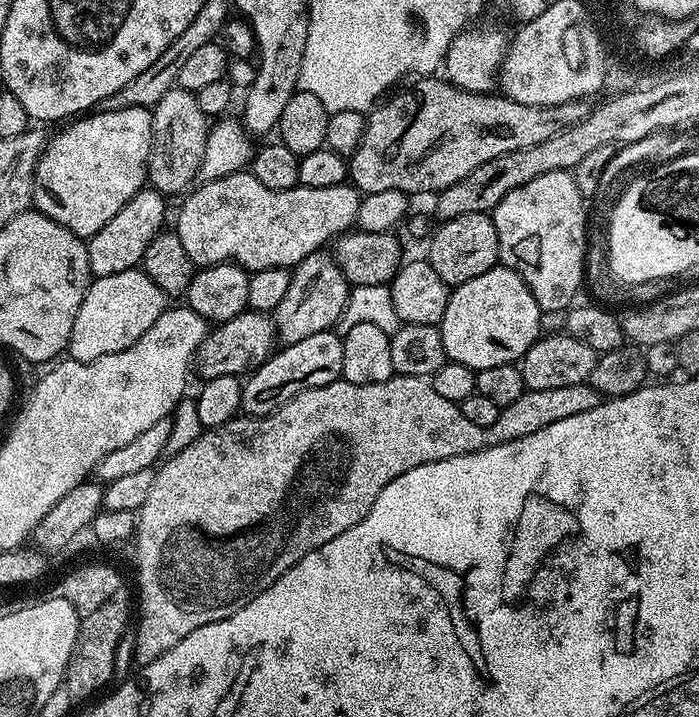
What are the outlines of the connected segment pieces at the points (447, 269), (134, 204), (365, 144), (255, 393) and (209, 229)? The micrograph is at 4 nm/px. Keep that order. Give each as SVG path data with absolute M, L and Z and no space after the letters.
M489 213L462 214L462 218L450 218L439 227L427 241L426 259L430 266L434 266L434 271L438 273L438 278L442 278L442 282L450 286L470 282L470 278L478 278L478 274L486 274L486 270L497 267L500 259L498 230L494 230L494 222Z
M145 186L126 202L126 206L122 206L122 210L118 210L118 214L114 214L114 218L110 218L110 222L106 222L106 226L102 226L102 230L98 230L98 234L87 237L88 265L93 277L131 272L143 261L146 246L150 246L165 227L164 203L164 193Z
M436 78L413 79L413 84L405 92L400 92L397 96L389 95L367 113L362 142L358 142L358 150L354 150L348 160L351 183L361 193L378 190L402 190L409 194L441 192L446 190L446 186L454 186L454 182L466 178L470 170L478 170L478 166L490 162L490 158L498 158L502 154L510 154L510 150L523 150L526 146L546 142L546 138L582 122L582 118L590 111L584 100L562 102L558 106L526 106L503 94L468 92L464 88L455 88L447 79L432 79Z
M329 330L310 334L310 338L302 338L302 342L286 344L273 351L268 361L243 381L241 409L249 416L268 416L302 390L314 390L341 379L344 341L334 333Z
M248 170L193 187L184 198L174 230L182 238L182 246L193 264L235 262L249 273L267 268L295 268L309 254L325 247L328 240L333 241L355 225L362 199L359 191L347 183L270 190Z

